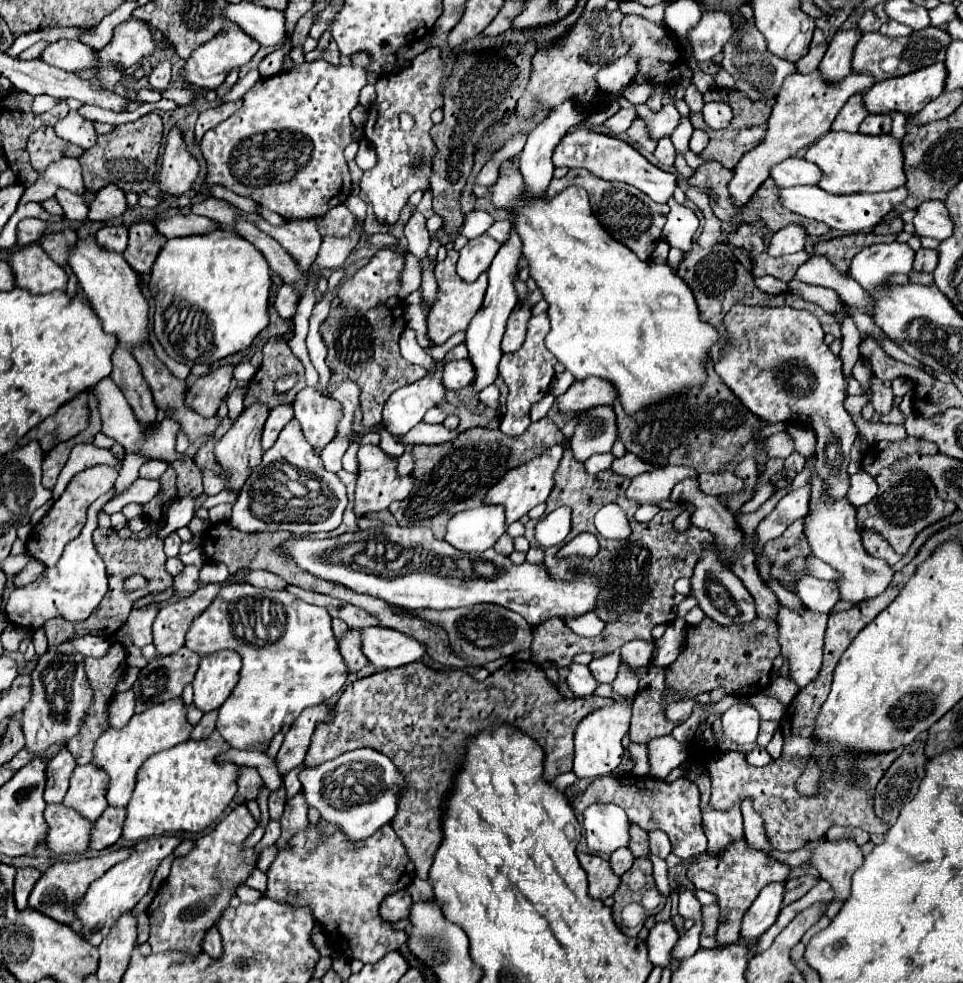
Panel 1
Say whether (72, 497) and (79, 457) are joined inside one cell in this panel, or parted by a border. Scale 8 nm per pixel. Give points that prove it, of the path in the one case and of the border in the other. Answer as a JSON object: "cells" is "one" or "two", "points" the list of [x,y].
{"cells":"two","points":[[56,499],[61,497],[70,479],[76,473],[82,472],[86,467],[106,464],[118,471]]}

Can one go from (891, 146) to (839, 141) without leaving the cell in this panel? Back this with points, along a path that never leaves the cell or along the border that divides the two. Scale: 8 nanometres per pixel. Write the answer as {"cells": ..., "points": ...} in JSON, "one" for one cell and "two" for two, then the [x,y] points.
{"cells":"one","points":[[865,145]]}

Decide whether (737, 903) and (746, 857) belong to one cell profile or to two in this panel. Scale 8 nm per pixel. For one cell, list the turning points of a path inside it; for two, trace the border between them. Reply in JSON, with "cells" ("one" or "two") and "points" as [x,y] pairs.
{"cells":"one","points":[[736,902],[747,883]]}

